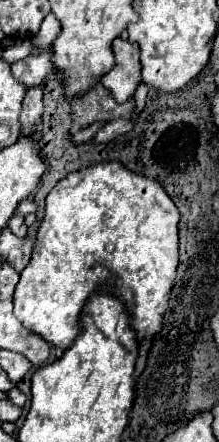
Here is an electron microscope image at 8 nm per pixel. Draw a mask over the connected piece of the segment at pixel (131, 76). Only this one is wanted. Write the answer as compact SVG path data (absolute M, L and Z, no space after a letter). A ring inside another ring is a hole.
M117 38L113 42L113 54L115 54L117 64L115 64L115 68L111 72L107 72L103 76L101 84L111 92L111 96L115 98L117 104L123 104L123 102L131 100L131 96L135 94L137 86L143 82L143 78L141 78L141 62L139 62L139 46L133 44L133 42L125 42L125 40Z

